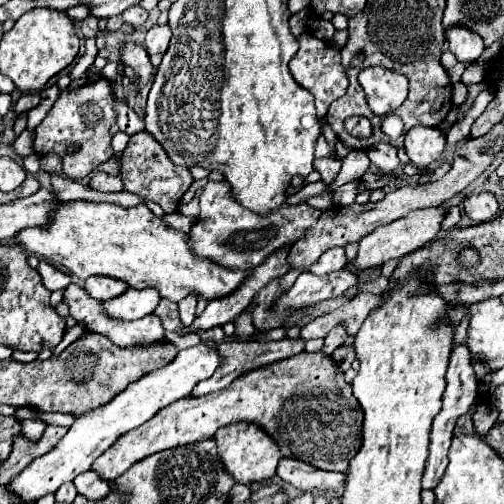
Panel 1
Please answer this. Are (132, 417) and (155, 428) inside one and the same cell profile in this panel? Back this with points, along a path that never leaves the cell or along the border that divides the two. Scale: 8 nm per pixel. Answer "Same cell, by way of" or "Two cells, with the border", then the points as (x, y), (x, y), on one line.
Two cells, with the border (117, 440), (124, 436), (124, 433), (129, 433), (131, 430), (139, 428), (146, 421), (149, 421), (156, 413), (160, 412), (160, 409), (170, 405)

